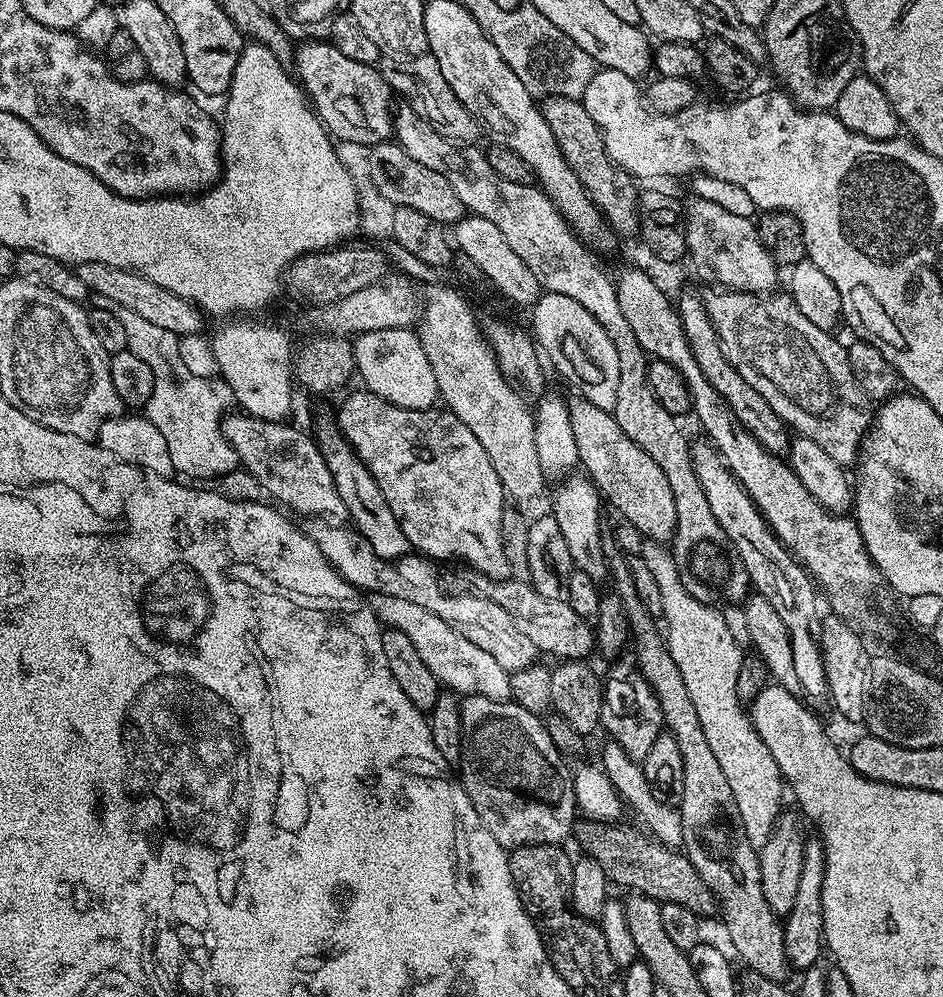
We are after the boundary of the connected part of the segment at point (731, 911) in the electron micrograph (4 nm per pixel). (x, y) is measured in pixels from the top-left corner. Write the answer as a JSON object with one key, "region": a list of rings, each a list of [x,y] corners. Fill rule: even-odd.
{"region":[[[604,530],[601,538],[610,582],[613,582],[611,585],[622,600],[631,643],[636,643],[636,666],[654,690],[658,706],[662,706],[665,729],[676,739],[682,754],[682,794],[678,801],[684,834],[682,851],[694,870],[698,870],[702,882],[706,882],[716,896],[719,915],[724,915],[724,928],[732,943],[731,951],[740,955],[741,962],[748,967],[747,971],[767,980],[787,981],[790,965],[784,953],[784,926],[781,917],[770,910],[762,894],[759,851],[750,846],[750,838],[746,838],[746,830],[742,830],[738,806],[734,802],[734,794],[730,794],[730,782],[726,782],[726,774],[722,766],[718,766],[714,750],[710,750],[706,743],[706,734],[702,734],[698,710],[694,710],[694,702],[690,702],[690,694],[686,691],[686,682],[682,682],[682,674],[678,666],[674,666],[674,658],[670,658],[667,639],[661,629],[660,632],[656,629],[655,618],[648,613],[644,605],[647,603],[638,594],[628,556],[616,545],[611,531]]]}

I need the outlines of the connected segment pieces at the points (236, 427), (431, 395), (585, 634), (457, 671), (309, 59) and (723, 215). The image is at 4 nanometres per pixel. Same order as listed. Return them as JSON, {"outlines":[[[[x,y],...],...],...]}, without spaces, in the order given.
{"outlines":[[[[232,415],[223,417],[225,438],[237,452],[242,468],[257,479],[263,491],[268,496],[272,495],[271,499],[277,505],[285,509],[293,508],[294,511],[301,512],[304,518],[347,517],[348,511],[342,498],[338,498],[338,486],[334,486],[330,466],[326,466],[326,458],[322,458],[319,444],[309,433],[307,436],[306,433],[284,424],[288,422],[277,422],[272,418]]],[[[412,328],[362,333],[355,337],[352,352],[356,355],[356,372],[364,375],[363,387],[367,391],[404,408],[431,408],[437,403],[434,370],[430,370],[426,350],[422,350],[419,335]]],[[[484,580],[482,586],[483,595],[498,602],[498,606],[502,606],[502,610],[514,618],[514,626],[518,626],[518,630],[522,630],[522,634],[534,642],[537,653],[557,656],[555,659],[560,662],[584,660],[593,654],[596,647],[593,625],[584,620],[582,614],[574,614],[567,599],[542,598],[542,594],[538,594],[538,590],[534,590],[527,580]]],[[[373,595],[370,600],[372,612],[384,628],[402,630],[406,638],[410,638],[422,662],[430,666],[430,674],[439,680],[445,689],[451,690],[461,697],[481,696],[487,700],[511,701],[510,673],[502,670],[498,662],[486,650],[474,646],[470,638],[462,638],[458,630],[454,630],[438,614],[430,614],[422,606],[414,606],[414,602],[406,602],[406,598]]],[[[312,38],[295,49],[294,65],[298,83],[308,97],[313,112],[324,123],[325,128],[337,141],[345,140],[348,144],[383,144],[393,135],[392,118],[394,115],[394,93],[385,82],[379,67],[354,62],[354,58],[346,58],[342,50],[338,50],[327,39]]],[[[693,199],[692,205],[687,205],[686,215],[684,217],[684,233],[686,234],[686,242],[688,243],[687,255],[692,256],[692,264],[696,267],[696,272],[708,284],[716,284],[712,286],[719,286],[724,290],[731,290],[734,292],[754,292],[757,294],[768,294],[773,291],[772,288],[776,284],[776,272],[778,272],[778,265],[772,261],[770,254],[766,250],[766,246],[762,246],[762,242],[758,238],[758,230],[755,223],[747,216],[739,216],[738,214],[730,214],[730,210],[722,210],[722,206],[715,205],[714,202],[706,202],[705,200]]]]}

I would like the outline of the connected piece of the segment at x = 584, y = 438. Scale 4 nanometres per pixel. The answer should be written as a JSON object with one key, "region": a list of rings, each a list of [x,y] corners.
{"region":[[[583,398],[568,400],[570,426],[574,426],[574,440],[578,442],[579,467],[596,485],[605,501],[608,500],[621,512],[623,519],[641,531],[643,537],[652,542],[671,541],[676,533],[676,511],[674,510],[674,490],[662,474],[662,466],[638,446],[630,442],[618,426],[615,416],[606,410],[598,410],[594,402]]]}

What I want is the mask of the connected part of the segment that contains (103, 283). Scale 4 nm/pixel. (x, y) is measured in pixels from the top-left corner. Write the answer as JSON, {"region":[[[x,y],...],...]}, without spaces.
{"region":[[[98,262],[77,264],[75,269],[78,278],[86,282],[89,293],[110,298],[110,302],[122,302],[126,310],[148,319],[153,326],[162,326],[162,330],[170,330],[178,337],[199,335],[202,332],[205,317],[196,305],[170,294],[170,290],[158,286],[156,282],[150,282],[150,278],[141,276],[138,272],[129,272],[127,268],[115,268]]]}

